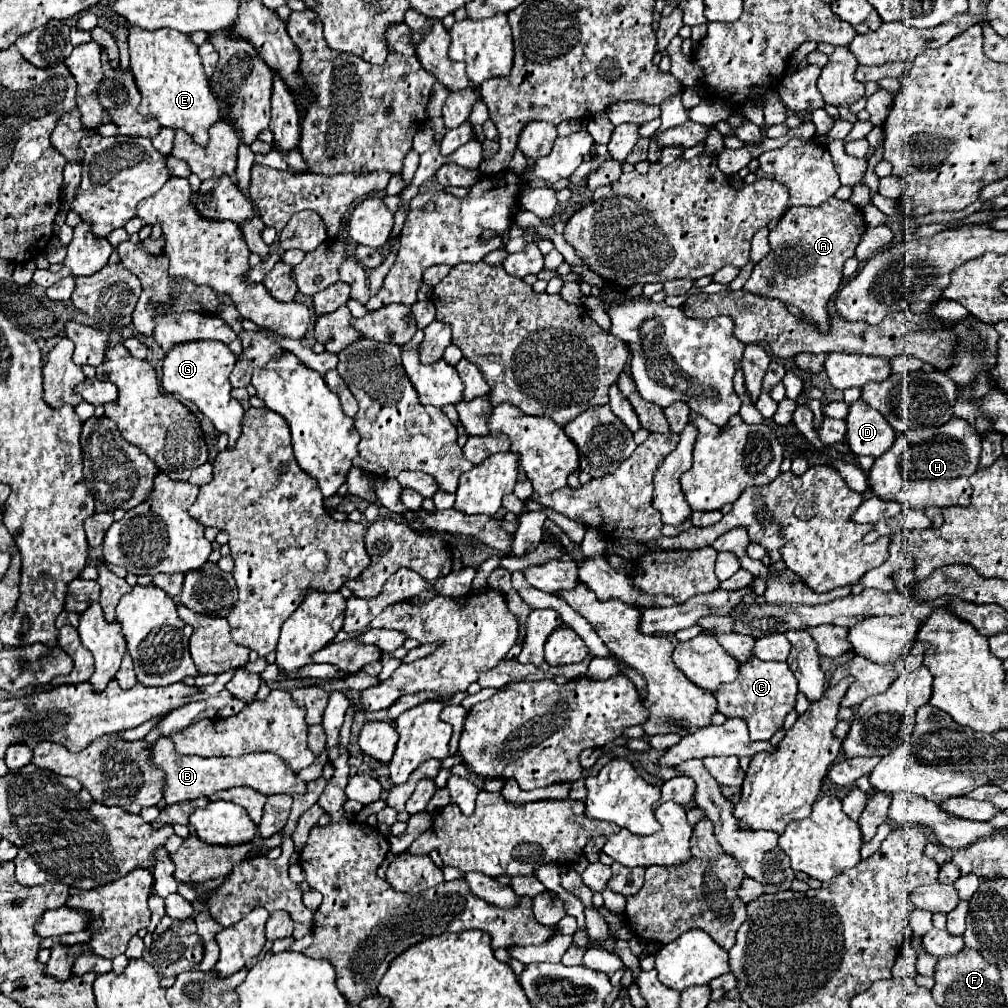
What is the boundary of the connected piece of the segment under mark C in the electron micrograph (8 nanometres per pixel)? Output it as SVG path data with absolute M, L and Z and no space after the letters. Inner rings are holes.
M751 658L739 664L739 676L735 682L721 684L715 692L717 708L726 718L743 718L747 722L752 741L769 741L783 726L786 715L795 708L797 682L787 662L763 662Z

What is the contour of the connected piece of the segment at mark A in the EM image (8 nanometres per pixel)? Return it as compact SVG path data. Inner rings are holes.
M835 196L819 206L789 208L769 232L771 250L759 264L755 264L743 290L797 306L807 320L815 322L820 332L825 333L829 330L827 303L841 284L845 260L855 254L865 230L867 224L863 210Z

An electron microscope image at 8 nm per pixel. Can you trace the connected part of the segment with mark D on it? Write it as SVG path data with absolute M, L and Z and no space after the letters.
M861 400L851 404L847 416L847 444L851 446L853 454L879 458L893 446L895 436L895 430L889 426L883 414Z

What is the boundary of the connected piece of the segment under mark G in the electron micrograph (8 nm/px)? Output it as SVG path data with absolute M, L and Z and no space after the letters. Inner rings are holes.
M187 342L185 346L175 346L167 352L163 362L163 388L179 398L189 398L197 408L213 422L213 426L229 436L229 446L233 446L241 434L243 406L231 398L229 374L235 366L235 354L223 342Z

